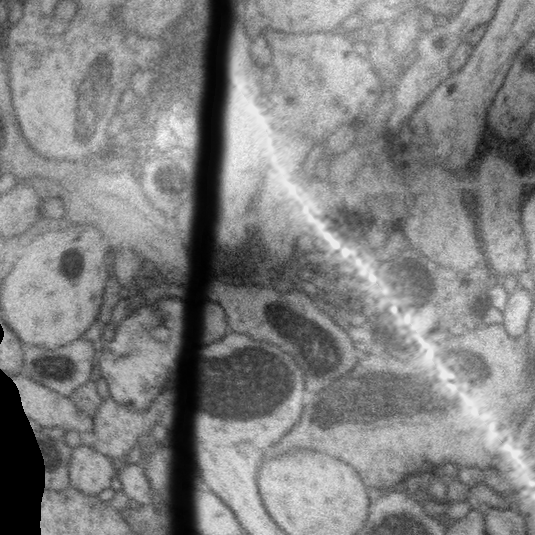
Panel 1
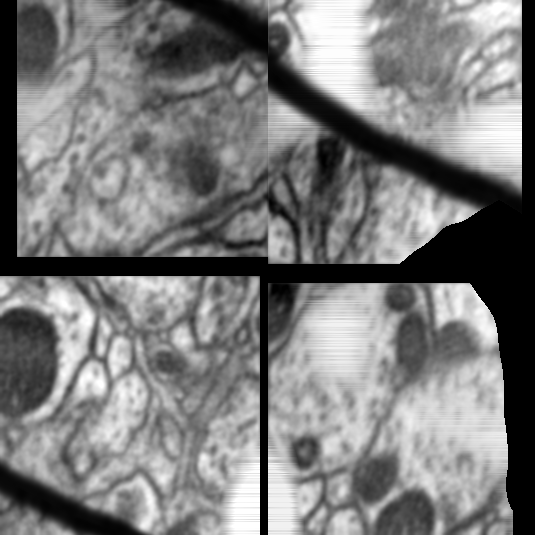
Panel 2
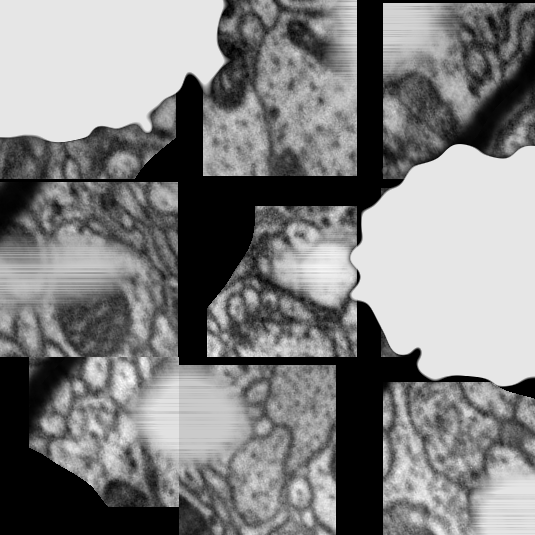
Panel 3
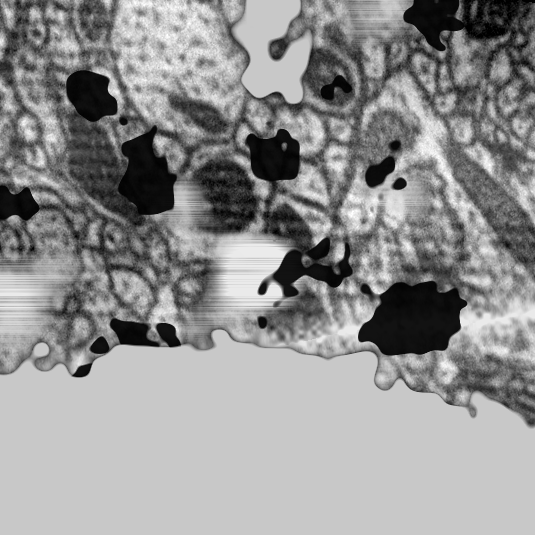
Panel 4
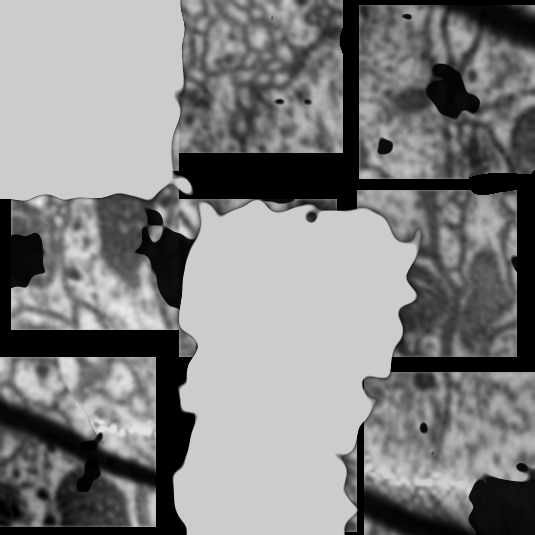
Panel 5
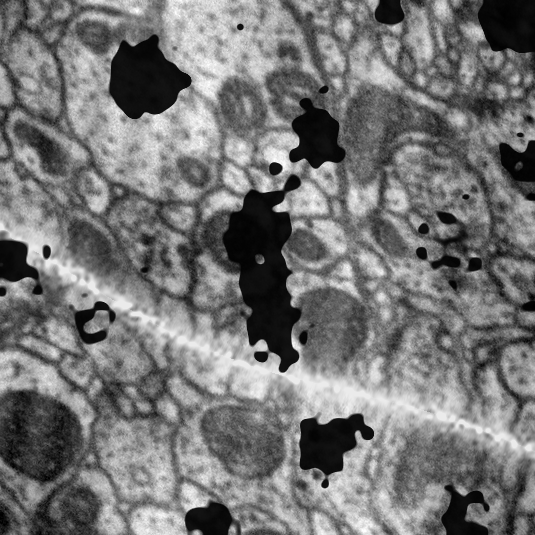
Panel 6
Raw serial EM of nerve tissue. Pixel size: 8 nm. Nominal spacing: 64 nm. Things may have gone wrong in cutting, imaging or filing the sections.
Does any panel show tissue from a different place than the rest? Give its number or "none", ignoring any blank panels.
1

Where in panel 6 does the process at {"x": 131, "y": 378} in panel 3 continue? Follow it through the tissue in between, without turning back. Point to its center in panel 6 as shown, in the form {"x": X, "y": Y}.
{"x": 333, "y": 59}

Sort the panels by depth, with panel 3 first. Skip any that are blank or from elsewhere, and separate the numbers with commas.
3, 4, 6, 2, 5

